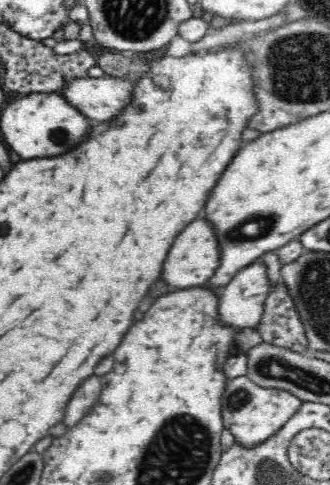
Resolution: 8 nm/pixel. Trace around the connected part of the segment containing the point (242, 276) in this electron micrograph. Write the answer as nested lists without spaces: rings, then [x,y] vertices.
[[[262,259],[251,262],[243,267],[236,275],[220,290],[220,318],[224,324],[232,324],[238,329],[258,329],[264,315],[264,301],[270,295],[270,280],[268,279],[268,265]]]

